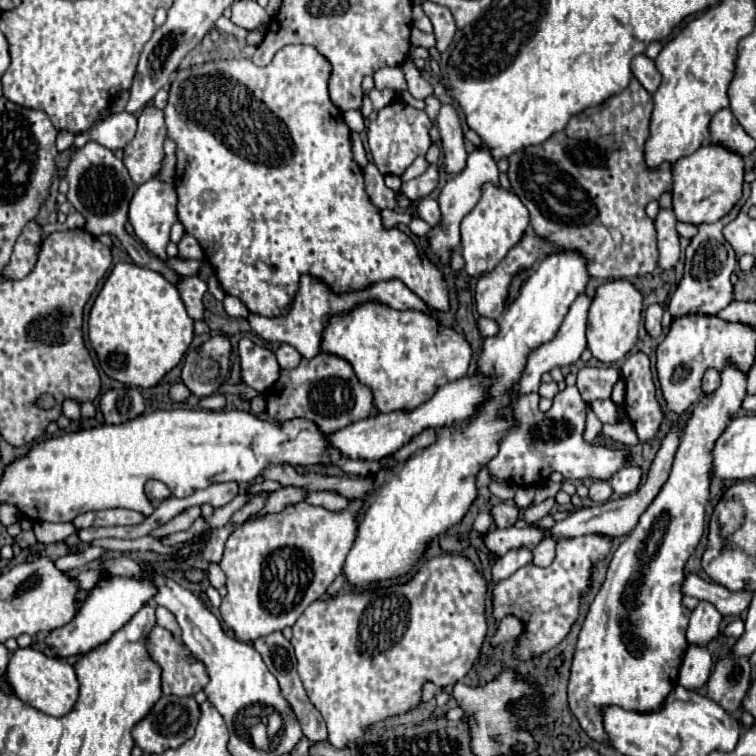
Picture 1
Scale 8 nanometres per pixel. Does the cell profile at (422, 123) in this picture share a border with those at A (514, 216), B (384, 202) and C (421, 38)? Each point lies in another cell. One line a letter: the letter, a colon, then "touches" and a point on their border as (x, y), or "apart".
A: apart
B: touches (378, 168)
C: apart

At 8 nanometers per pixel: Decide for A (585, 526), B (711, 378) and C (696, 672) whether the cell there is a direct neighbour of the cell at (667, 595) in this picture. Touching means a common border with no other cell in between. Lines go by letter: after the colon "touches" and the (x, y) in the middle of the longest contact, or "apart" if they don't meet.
A: touches (665, 481)
B: touches (717, 387)
C: touches (681, 663)

